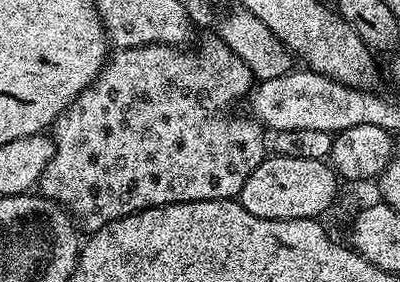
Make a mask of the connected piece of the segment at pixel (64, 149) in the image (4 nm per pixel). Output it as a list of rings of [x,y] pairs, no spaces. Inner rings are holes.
[[[218,35],[205,37],[196,52],[182,52],[183,50],[182,47],[174,44],[146,44],[144,48],[112,51],[91,83],[79,91],[79,95],[72,100],[70,106],[51,125],[49,135],[51,141],[55,143],[55,153],[49,164],[45,166],[37,188],[46,200],[52,200],[54,204],[64,208],[84,233],[93,233],[117,218],[125,218],[146,208],[160,208],[166,204],[181,202],[236,199],[241,194],[241,186],[245,186],[245,178],[249,178],[249,174],[253,174],[253,170],[257,170],[259,163],[264,160],[264,126],[247,114],[226,116],[223,113],[230,104],[237,103],[243,95],[244,99],[252,91],[253,77],[249,66],[245,66],[245,62],[237,58],[237,54],[233,54],[233,50],[229,50],[227,43]]]

